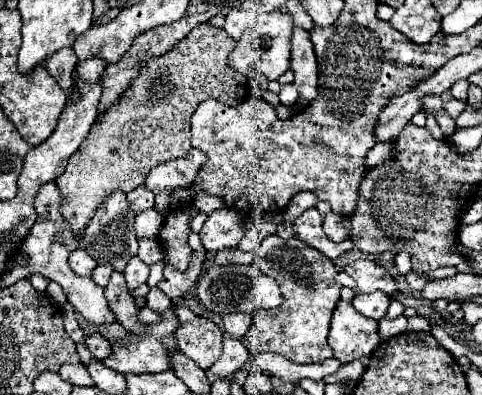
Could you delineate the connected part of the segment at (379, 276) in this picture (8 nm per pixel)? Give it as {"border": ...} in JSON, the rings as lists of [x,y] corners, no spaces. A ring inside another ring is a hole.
{"border":[[[356,260],[344,266],[344,272],[348,272],[354,278],[356,294],[370,294],[376,290],[394,294],[398,290],[396,280],[384,268],[380,268],[374,260]]]}

